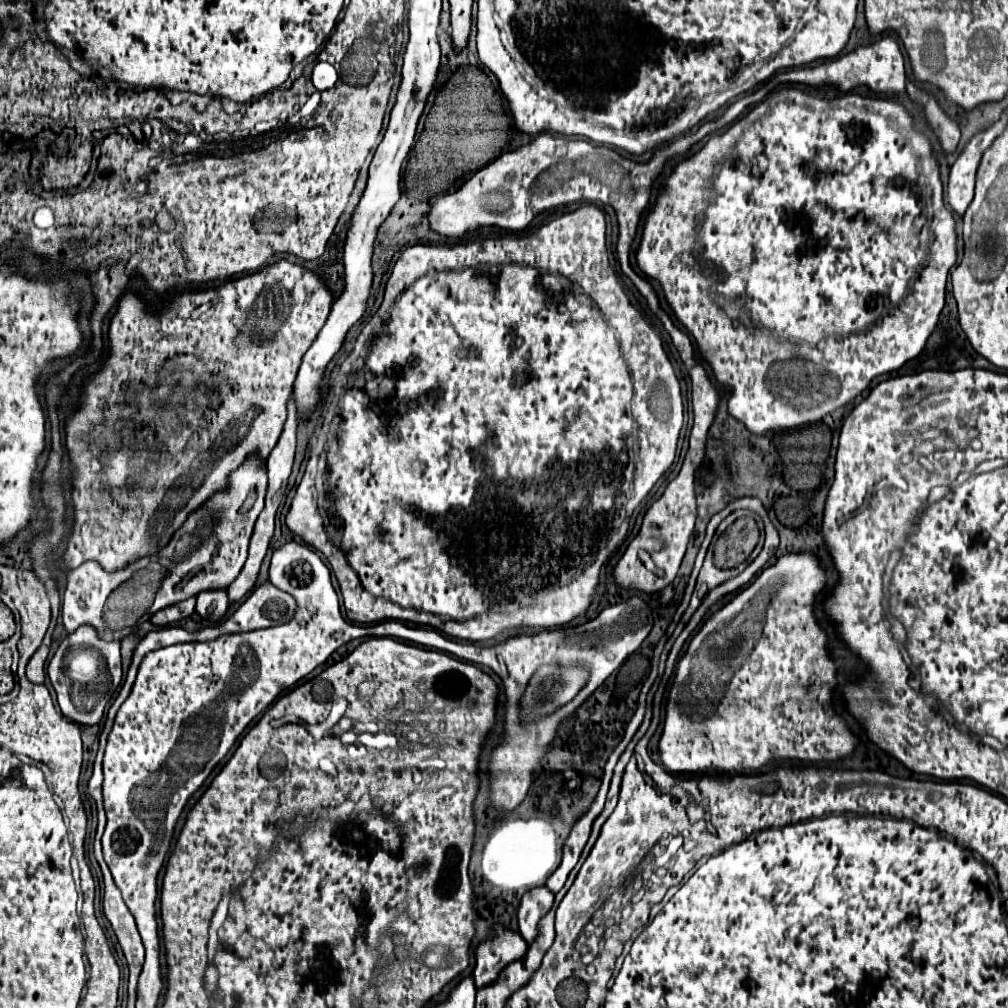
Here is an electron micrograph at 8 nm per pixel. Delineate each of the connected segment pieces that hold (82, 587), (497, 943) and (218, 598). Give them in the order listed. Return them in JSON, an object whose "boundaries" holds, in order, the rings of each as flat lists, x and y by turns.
{"boundaries":[[[146,555,146,557,140,557,140,559,136,559,136,561,128,563,128,565,124,565,124,569,116,569,114,573,108,573,108,571,102,569,102,565,96,563,96,561,86,561,86,563,82,563,80,567,72,569,72,571,68,573,66,593,64,593,64,597,62,597,62,621,64,621,66,631,72,633,72,631,74,631,76,627,80,627,80,625,92,625,92,627,98,629,98,633,100,633,104,639,122,639,124,635,132,633,132,629,120,629,120,631,108,629,108,627,104,625,104,619,102,619,102,609,104,609,104,603,106,603,108,595,110,595,120,583,124,583,126,579,130,579,134,571,142,569,142,567,148,565,152,559,154,559,154,557,148,559,148,555]],[[494,925,488,939,480,941,476,947,476,963,474,963,474,983,476,987,484,987,492,983,504,965,524,957,528,943,520,937,518,931,510,931,504,925]],[[216,589,216,591,204,591,198,595,196,603,196,613,208,619,220,619,228,609,228,593,226,589]]]}

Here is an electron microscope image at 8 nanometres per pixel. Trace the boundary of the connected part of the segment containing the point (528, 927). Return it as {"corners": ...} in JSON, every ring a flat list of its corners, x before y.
{"corners":[[536,887,524,893,518,907,518,929,528,943,536,937,536,925,552,907,552,901,554,893,546,887]]}

